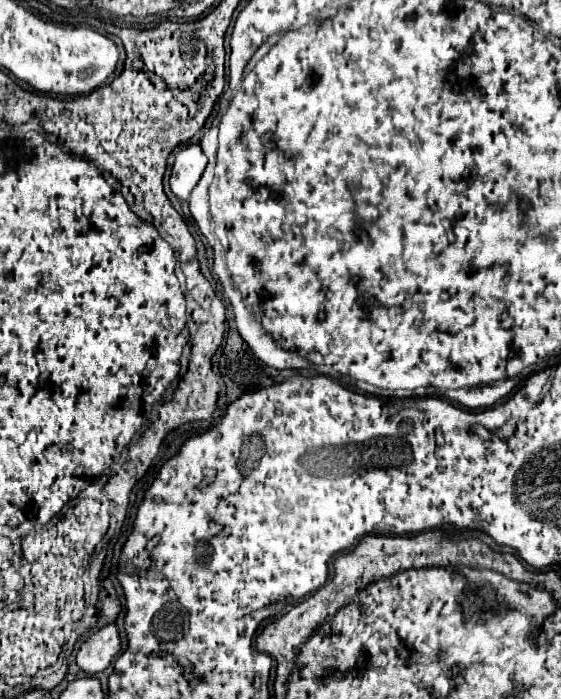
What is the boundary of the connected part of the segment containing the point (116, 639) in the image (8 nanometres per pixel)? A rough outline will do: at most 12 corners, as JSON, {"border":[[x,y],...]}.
{"border":[[116,624],[94,632],[76,662],[86,674],[106,670],[120,652]]}

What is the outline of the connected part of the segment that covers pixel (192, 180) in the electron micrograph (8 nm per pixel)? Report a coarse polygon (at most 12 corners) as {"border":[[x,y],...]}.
{"border":[[200,144],[184,146],[174,160],[170,188],[188,200],[206,168]]}

